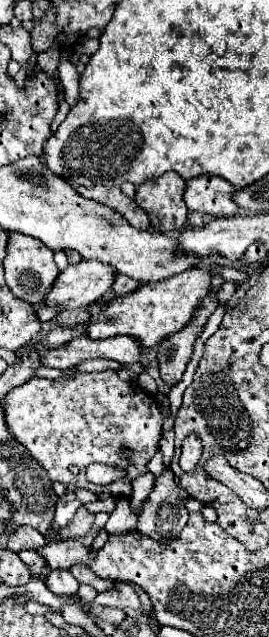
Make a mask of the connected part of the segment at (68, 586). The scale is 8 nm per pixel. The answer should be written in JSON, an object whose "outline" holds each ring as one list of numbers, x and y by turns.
{"outline":[[51,571,47,575,45,585,55,593,55,595,77,595,79,583,69,571]]}

